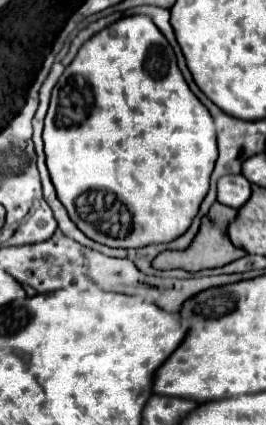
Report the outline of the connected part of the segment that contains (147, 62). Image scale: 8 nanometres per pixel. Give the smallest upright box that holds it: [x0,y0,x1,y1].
[43,16,217,248]

